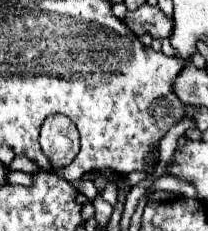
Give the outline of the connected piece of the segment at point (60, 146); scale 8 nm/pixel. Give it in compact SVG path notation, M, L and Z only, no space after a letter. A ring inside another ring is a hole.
M51 115L41 127L41 147L53 167L63 167L63 163L71 163L81 149L79 131L71 119Z

